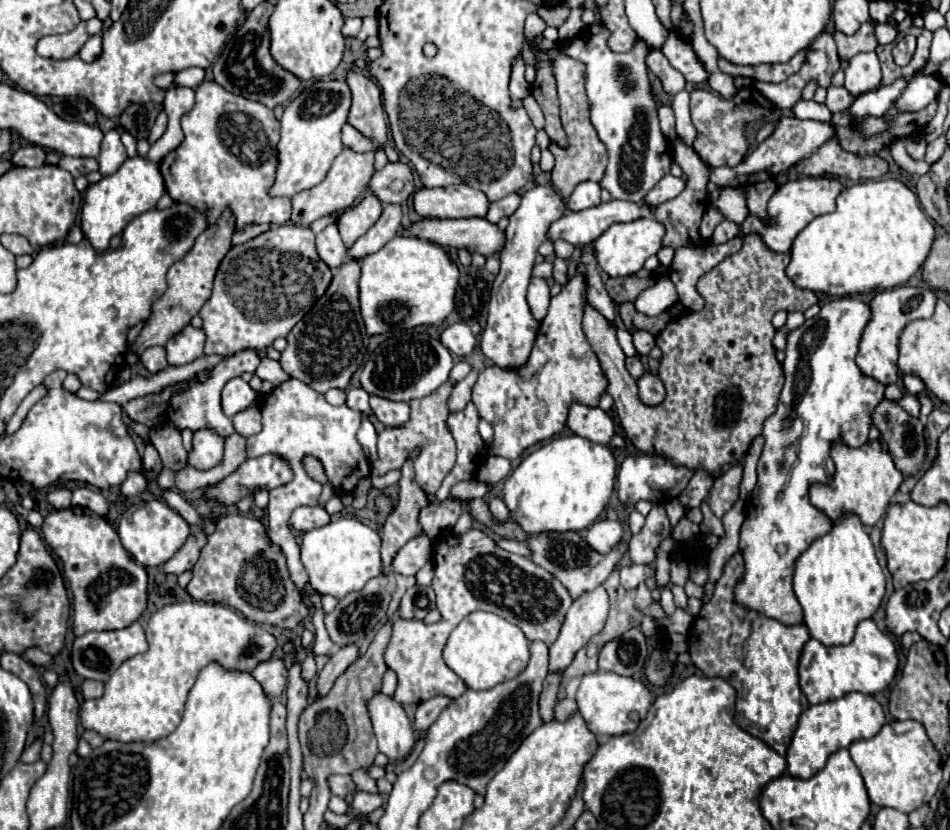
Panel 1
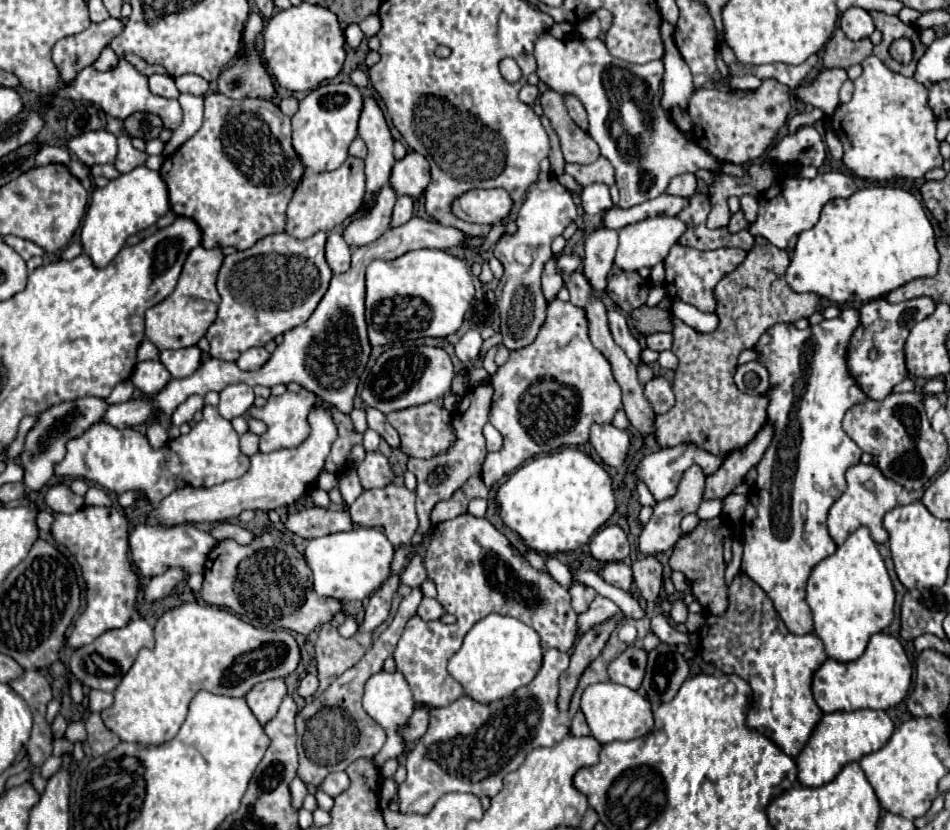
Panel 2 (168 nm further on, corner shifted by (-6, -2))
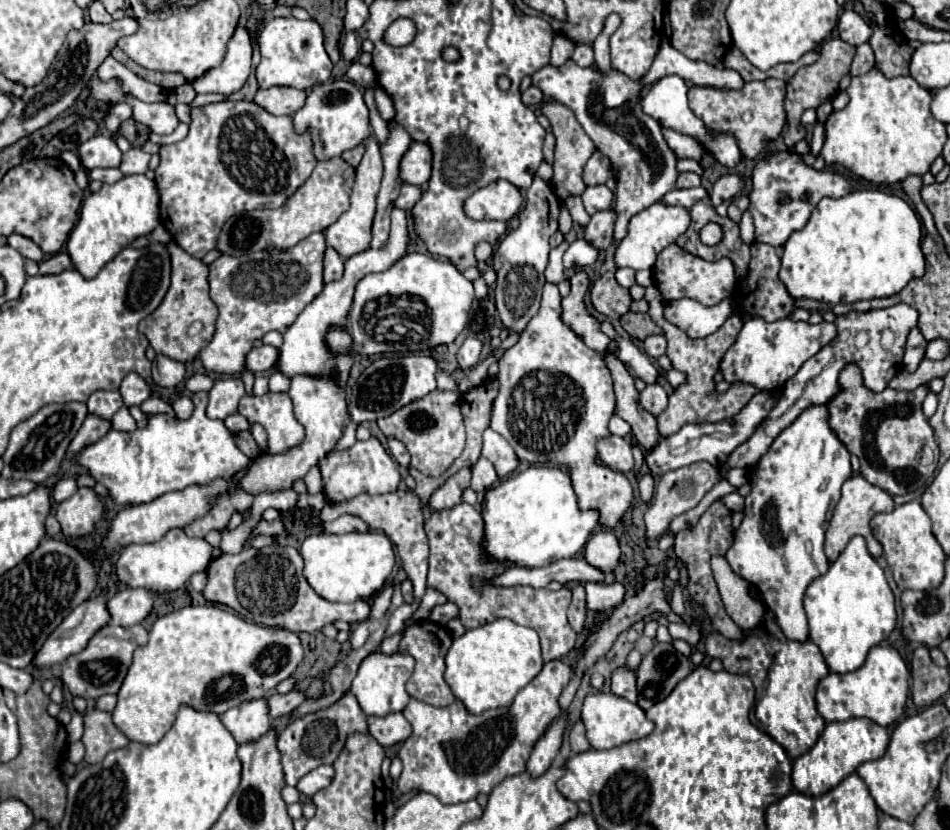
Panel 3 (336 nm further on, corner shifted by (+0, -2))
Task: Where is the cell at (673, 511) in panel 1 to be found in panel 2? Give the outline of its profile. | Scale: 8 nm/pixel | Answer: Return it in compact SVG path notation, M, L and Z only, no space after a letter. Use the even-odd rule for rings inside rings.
M716 500L716 502L702 502L700 508L698 508L698 516L702 520L710 520L710 518L716 518L722 510L722 500Z

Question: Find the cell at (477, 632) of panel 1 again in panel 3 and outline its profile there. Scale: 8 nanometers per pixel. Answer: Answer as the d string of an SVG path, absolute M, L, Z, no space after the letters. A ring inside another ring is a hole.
M498 618L490 624L466 630L452 642L446 654L444 680L470 714L482 714L484 710L510 706L514 696L540 674L542 666L538 634L508 618Z

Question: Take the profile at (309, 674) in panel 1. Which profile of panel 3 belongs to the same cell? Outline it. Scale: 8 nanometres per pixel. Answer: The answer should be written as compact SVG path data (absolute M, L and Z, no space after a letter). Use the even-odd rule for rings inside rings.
M292 690L288 694L270 694L270 698L266 698L266 702L268 702L268 716L280 718L280 716L296 710L304 702L304 696L300 690Z

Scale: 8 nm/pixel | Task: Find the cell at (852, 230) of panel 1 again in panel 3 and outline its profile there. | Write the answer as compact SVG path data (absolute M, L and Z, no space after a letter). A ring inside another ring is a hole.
M880 190L850 192L842 198L822 198L808 224L794 232L784 244L780 280L792 298L810 298L826 304L854 304L858 300L888 298L900 292L910 280L924 274L924 254L920 250L922 228L914 210L898 196Z

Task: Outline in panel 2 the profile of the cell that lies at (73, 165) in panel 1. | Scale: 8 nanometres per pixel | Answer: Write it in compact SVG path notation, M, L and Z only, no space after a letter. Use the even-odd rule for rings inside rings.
M104 164L104 166L92 166L92 168L88 168L88 174L90 176L106 176L106 178L118 178L120 176L120 172L112 166L112 164Z

